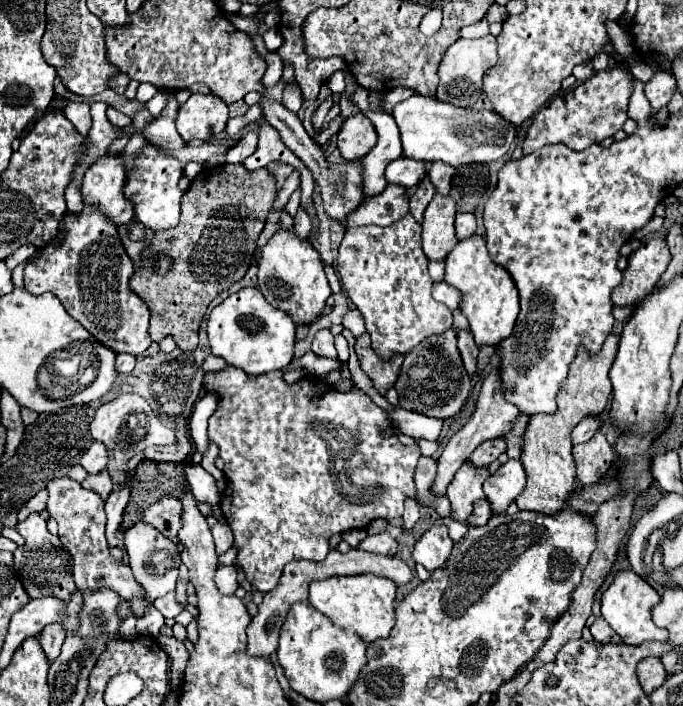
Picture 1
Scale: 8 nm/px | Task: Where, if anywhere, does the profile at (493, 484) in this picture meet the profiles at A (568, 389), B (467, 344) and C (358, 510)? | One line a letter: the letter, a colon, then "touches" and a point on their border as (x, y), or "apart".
A: touches (525, 478)
B: apart
C: apart

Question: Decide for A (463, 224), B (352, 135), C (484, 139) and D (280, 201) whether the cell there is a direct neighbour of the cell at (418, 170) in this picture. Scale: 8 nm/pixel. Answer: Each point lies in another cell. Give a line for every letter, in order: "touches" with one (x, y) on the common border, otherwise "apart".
A: apart
B: apart
C: touches (416, 159)
D: apart

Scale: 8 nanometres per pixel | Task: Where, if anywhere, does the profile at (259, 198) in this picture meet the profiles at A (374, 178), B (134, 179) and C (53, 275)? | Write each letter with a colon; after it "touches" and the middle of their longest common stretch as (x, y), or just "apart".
A: apart
B: touches (179, 216)
C: touches (144, 302)

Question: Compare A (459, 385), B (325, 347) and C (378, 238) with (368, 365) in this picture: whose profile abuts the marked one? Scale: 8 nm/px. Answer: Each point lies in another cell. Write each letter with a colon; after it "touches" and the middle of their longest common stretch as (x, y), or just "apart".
A: touches (399, 371)
B: apart
C: touches (377, 352)

